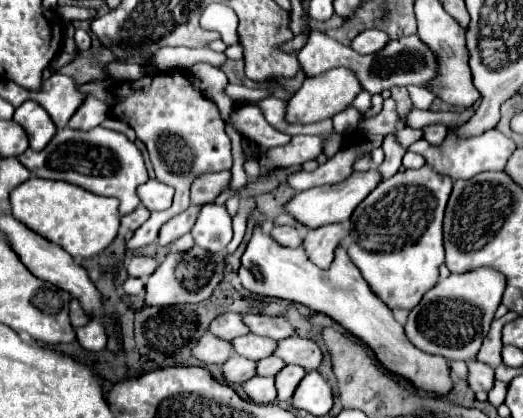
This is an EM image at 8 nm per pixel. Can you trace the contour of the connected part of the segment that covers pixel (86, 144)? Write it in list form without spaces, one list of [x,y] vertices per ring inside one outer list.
[[[101,126],[87,130],[87,132],[63,128],[53,136],[53,140],[41,152],[33,152],[31,148],[27,148],[21,156],[17,156],[17,160],[31,174],[35,174],[39,178],[65,180],[65,182],[77,184],[93,194],[117,198],[121,202],[121,206],[119,206],[121,216],[133,212],[141,204],[141,200],[137,196],[137,186],[145,184],[149,180],[143,156],[137,150],[137,146],[131,140],[127,140],[125,134],[107,130]]]

